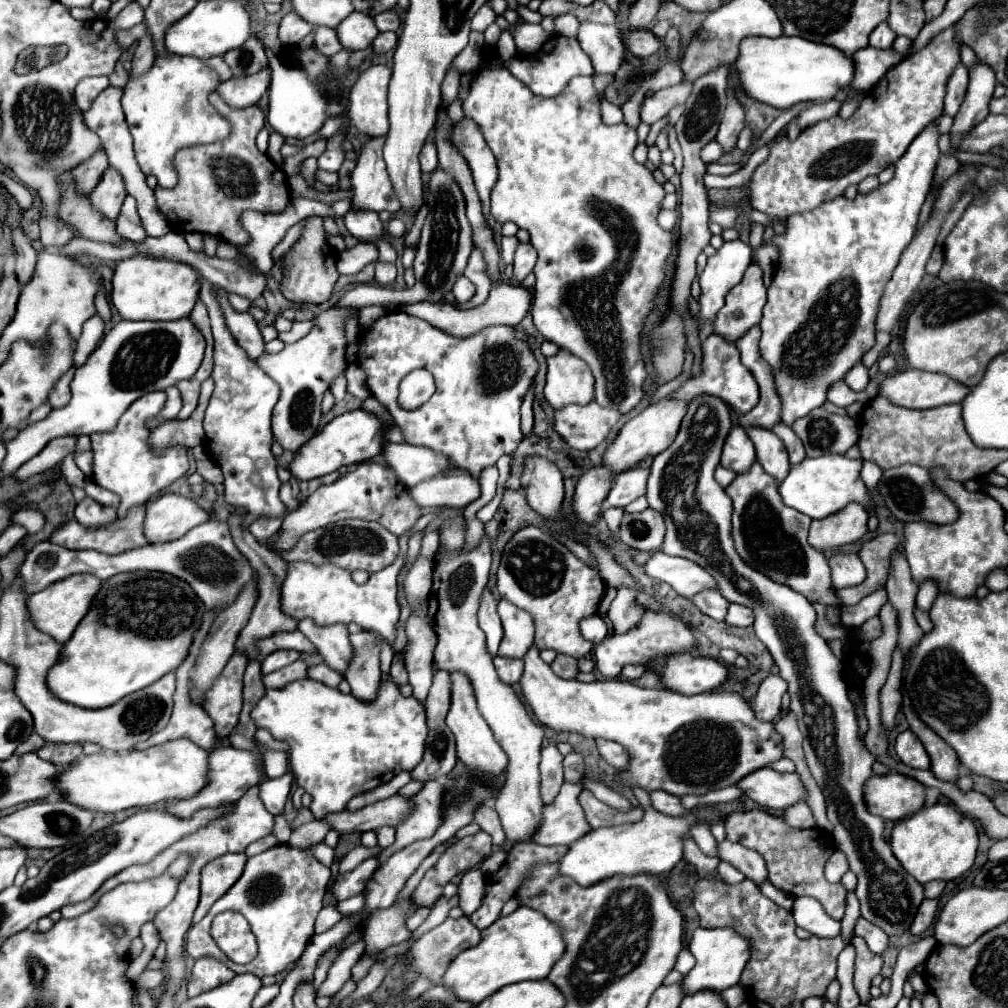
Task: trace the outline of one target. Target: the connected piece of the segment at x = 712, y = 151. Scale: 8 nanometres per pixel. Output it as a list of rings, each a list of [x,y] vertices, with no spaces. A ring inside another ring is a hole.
[[[715,139],[701,150],[701,159],[705,162],[716,162],[721,159],[721,156],[723,156],[723,150],[721,150],[721,146]]]

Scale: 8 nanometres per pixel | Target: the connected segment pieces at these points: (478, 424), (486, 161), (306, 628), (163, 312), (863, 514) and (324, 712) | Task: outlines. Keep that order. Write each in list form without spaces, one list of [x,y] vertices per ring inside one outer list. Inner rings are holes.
[[[393,310],[381,316],[373,324],[373,328],[365,334],[365,340],[359,350],[359,364],[367,374],[369,390],[389,410],[389,414],[393,416],[395,424],[401,428],[409,444],[427,446],[435,452],[443,452],[449,456],[453,464],[465,468],[477,478],[485,466],[493,466],[501,456],[511,454],[517,448],[519,440],[523,440],[519,408],[523,404],[523,396],[527,394],[529,386],[535,380],[539,364],[529,346],[529,340],[519,340],[515,336],[513,326],[491,326],[491,328],[483,328],[473,336],[455,338],[421,318],[409,316],[401,310]],[[415,368],[429,370],[435,376],[437,390],[429,398],[429,402],[425,402],[421,408],[403,410],[397,404],[399,382],[405,374],[409,374]]]
[[[465,118],[461,124],[455,124],[453,128],[455,134],[455,144],[459,152],[465,156],[473,170],[475,186],[481,196],[481,206],[483,206],[483,216],[487,220],[489,216],[489,194],[491,188],[497,180],[497,160],[493,152],[487,148],[487,142],[483,140],[483,134],[477,124],[473,124],[469,118]]]
[[[301,620],[299,630],[319,648],[319,654],[331,668],[337,668],[339,674],[347,670],[347,664],[351,662],[351,642],[349,642],[349,632],[345,624],[335,624],[335,626],[317,626],[313,620]]]
[[[133,256],[117,262],[111,300],[123,320],[179,320],[191,314],[199,300],[199,272],[189,264]]]
[[[849,504],[843,512],[813,520],[809,530],[809,544],[821,552],[839,550],[851,542],[857,542],[867,532],[867,510],[863,504]]]
[[[303,678],[287,684],[281,690],[267,690],[253,708],[251,716],[259,728],[267,728],[277,740],[289,742],[291,772],[295,782],[313,796],[309,808],[315,818],[331,812],[341,812],[353,796],[389,782],[403,770],[413,770],[415,764],[419,764],[423,758],[427,740],[423,704],[413,696],[405,698],[393,682],[381,682],[377,698],[373,702],[361,702],[353,694],[341,694],[337,688],[329,688],[311,678]]]

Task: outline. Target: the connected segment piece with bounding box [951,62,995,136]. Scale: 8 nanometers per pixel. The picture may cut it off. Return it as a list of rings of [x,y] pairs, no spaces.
[[[979,62],[969,72],[969,90],[955,116],[955,124],[951,128],[953,136],[963,136],[967,128],[973,128],[989,114],[987,106],[993,96],[993,88],[995,88],[995,74],[991,72],[991,68]]]

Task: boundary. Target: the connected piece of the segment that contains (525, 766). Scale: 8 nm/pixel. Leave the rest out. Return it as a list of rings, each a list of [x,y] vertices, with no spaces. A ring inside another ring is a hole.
[[[487,536],[483,538],[481,546],[471,552],[447,552],[439,560],[433,572],[433,592],[429,596],[429,618],[433,630],[437,632],[437,648],[435,648],[435,662],[439,668],[447,672],[463,672],[469,676],[479,712],[485,722],[493,728],[495,738],[499,740],[501,748],[509,756],[507,778],[503,784],[501,794],[497,796],[495,810],[503,824],[503,830],[509,842],[517,844],[523,840],[531,840],[537,832],[541,818],[543,818],[543,800],[541,800],[541,778],[539,778],[539,754],[543,742],[543,726],[533,722],[527,714],[527,708],[513,692],[509,684],[503,684],[493,668],[493,656],[487,652],[483,630],[477,626],[477,608],[479,596],[487,586],[491,566],[491,548]]]

